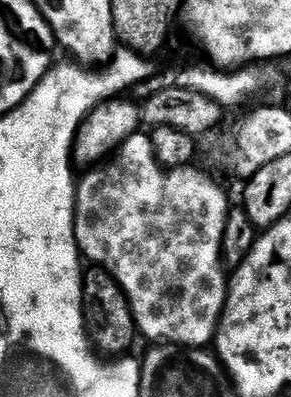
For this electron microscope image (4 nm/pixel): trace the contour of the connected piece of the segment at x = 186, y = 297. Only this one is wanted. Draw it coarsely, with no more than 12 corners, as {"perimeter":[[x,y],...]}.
{"perimeter":[[152,135],[76,185],[75,238],[149,342],[212,345],[231,201]]}

